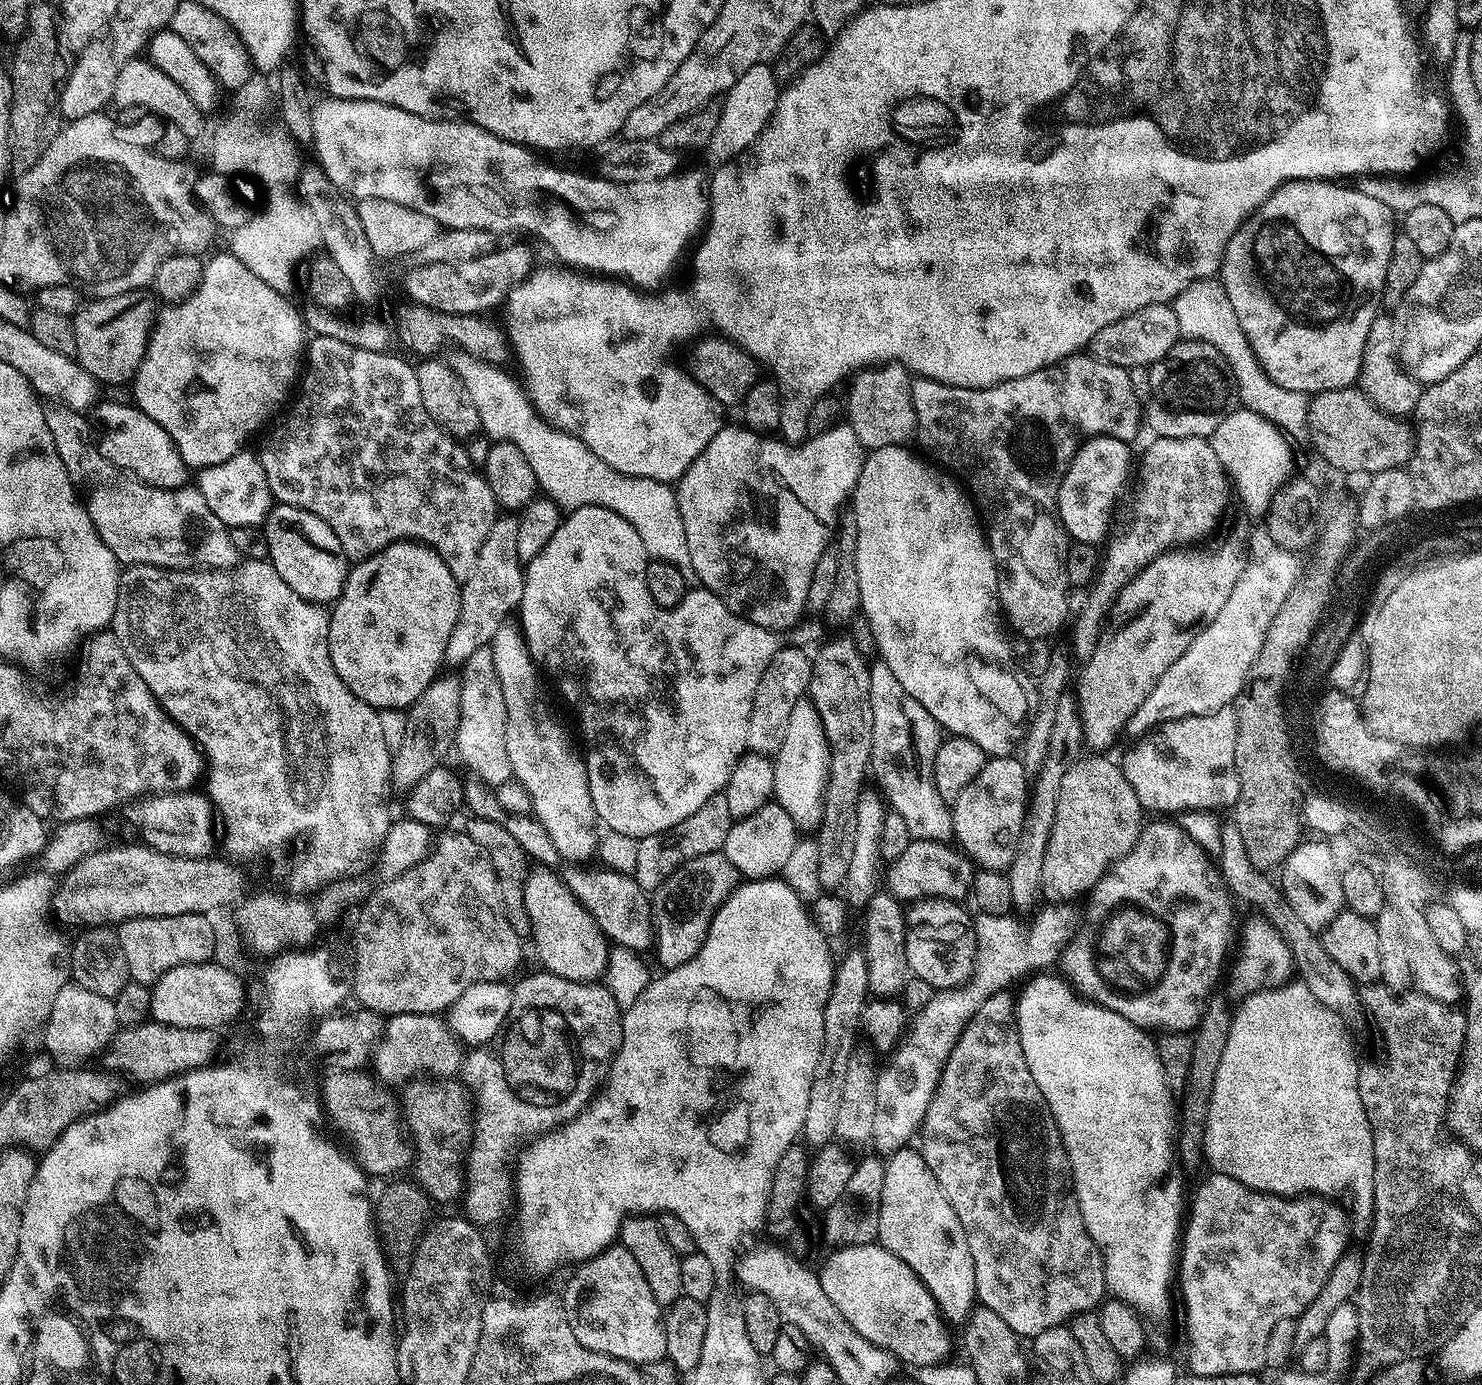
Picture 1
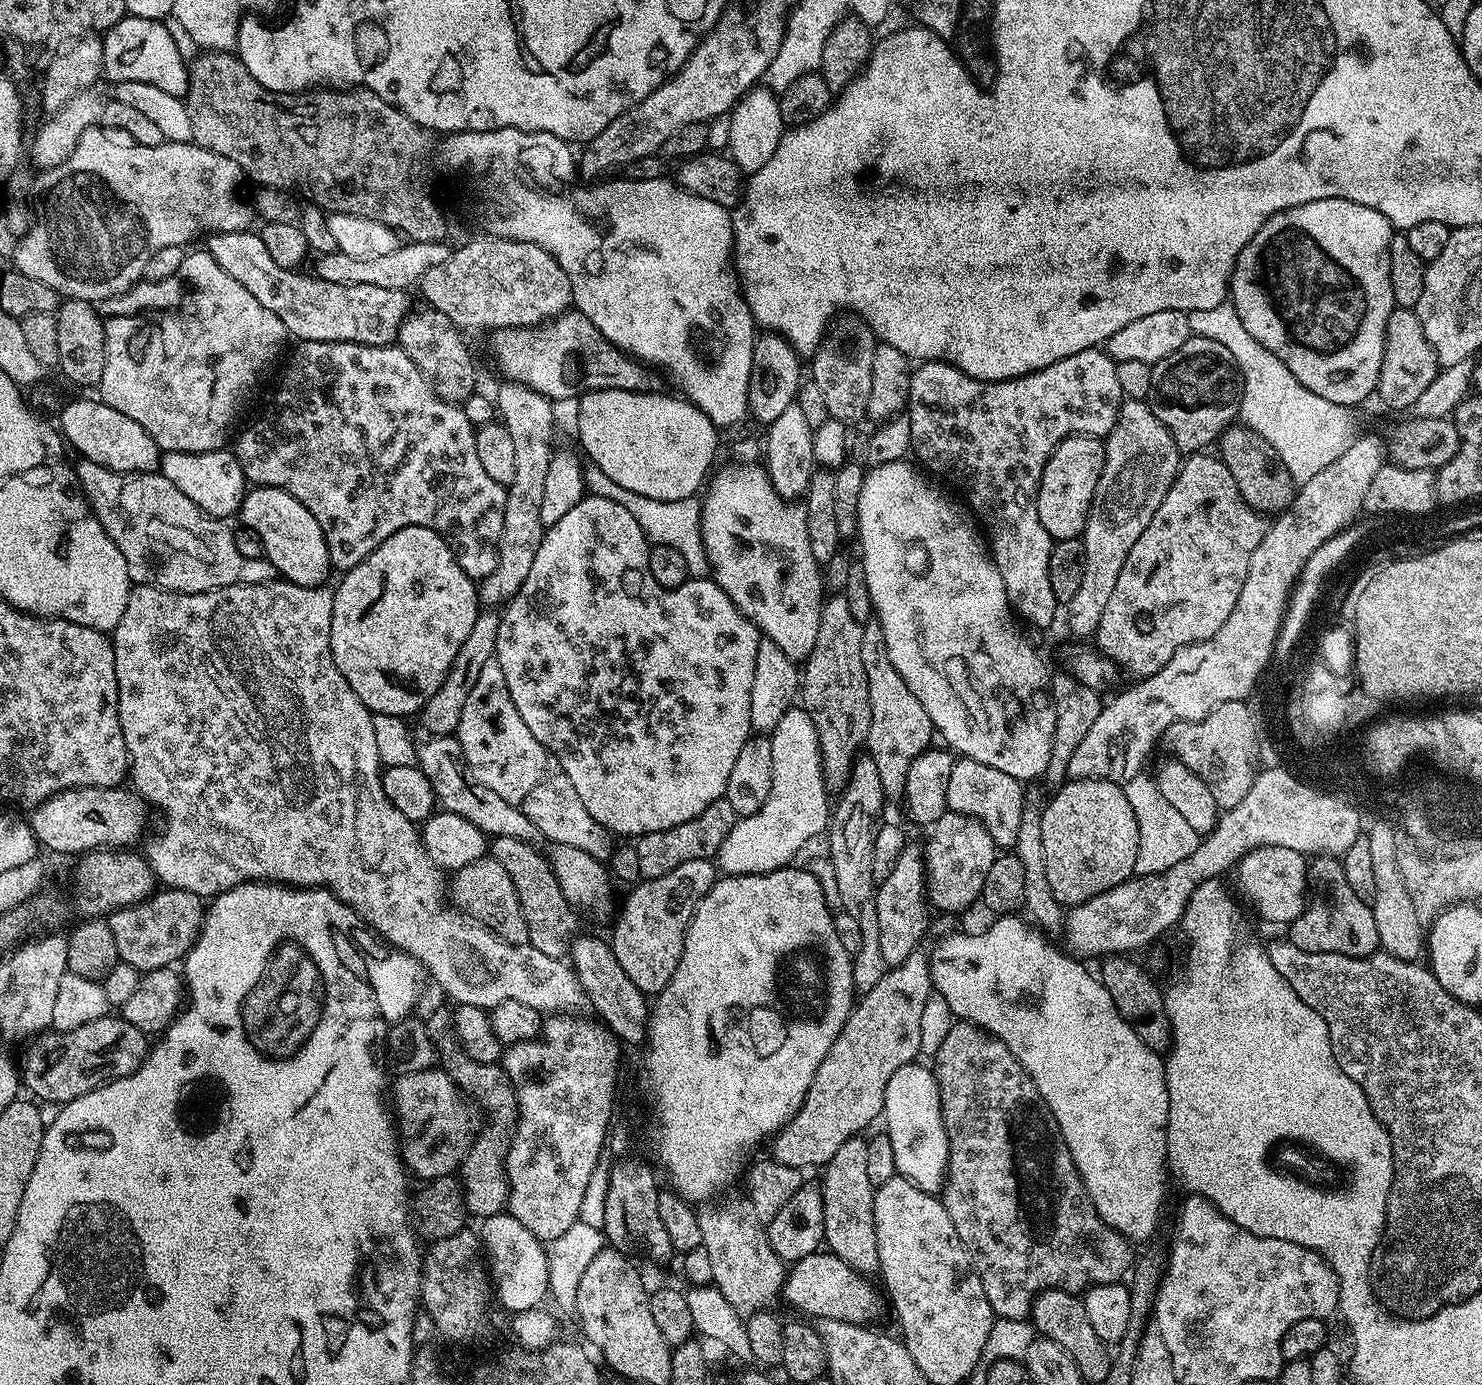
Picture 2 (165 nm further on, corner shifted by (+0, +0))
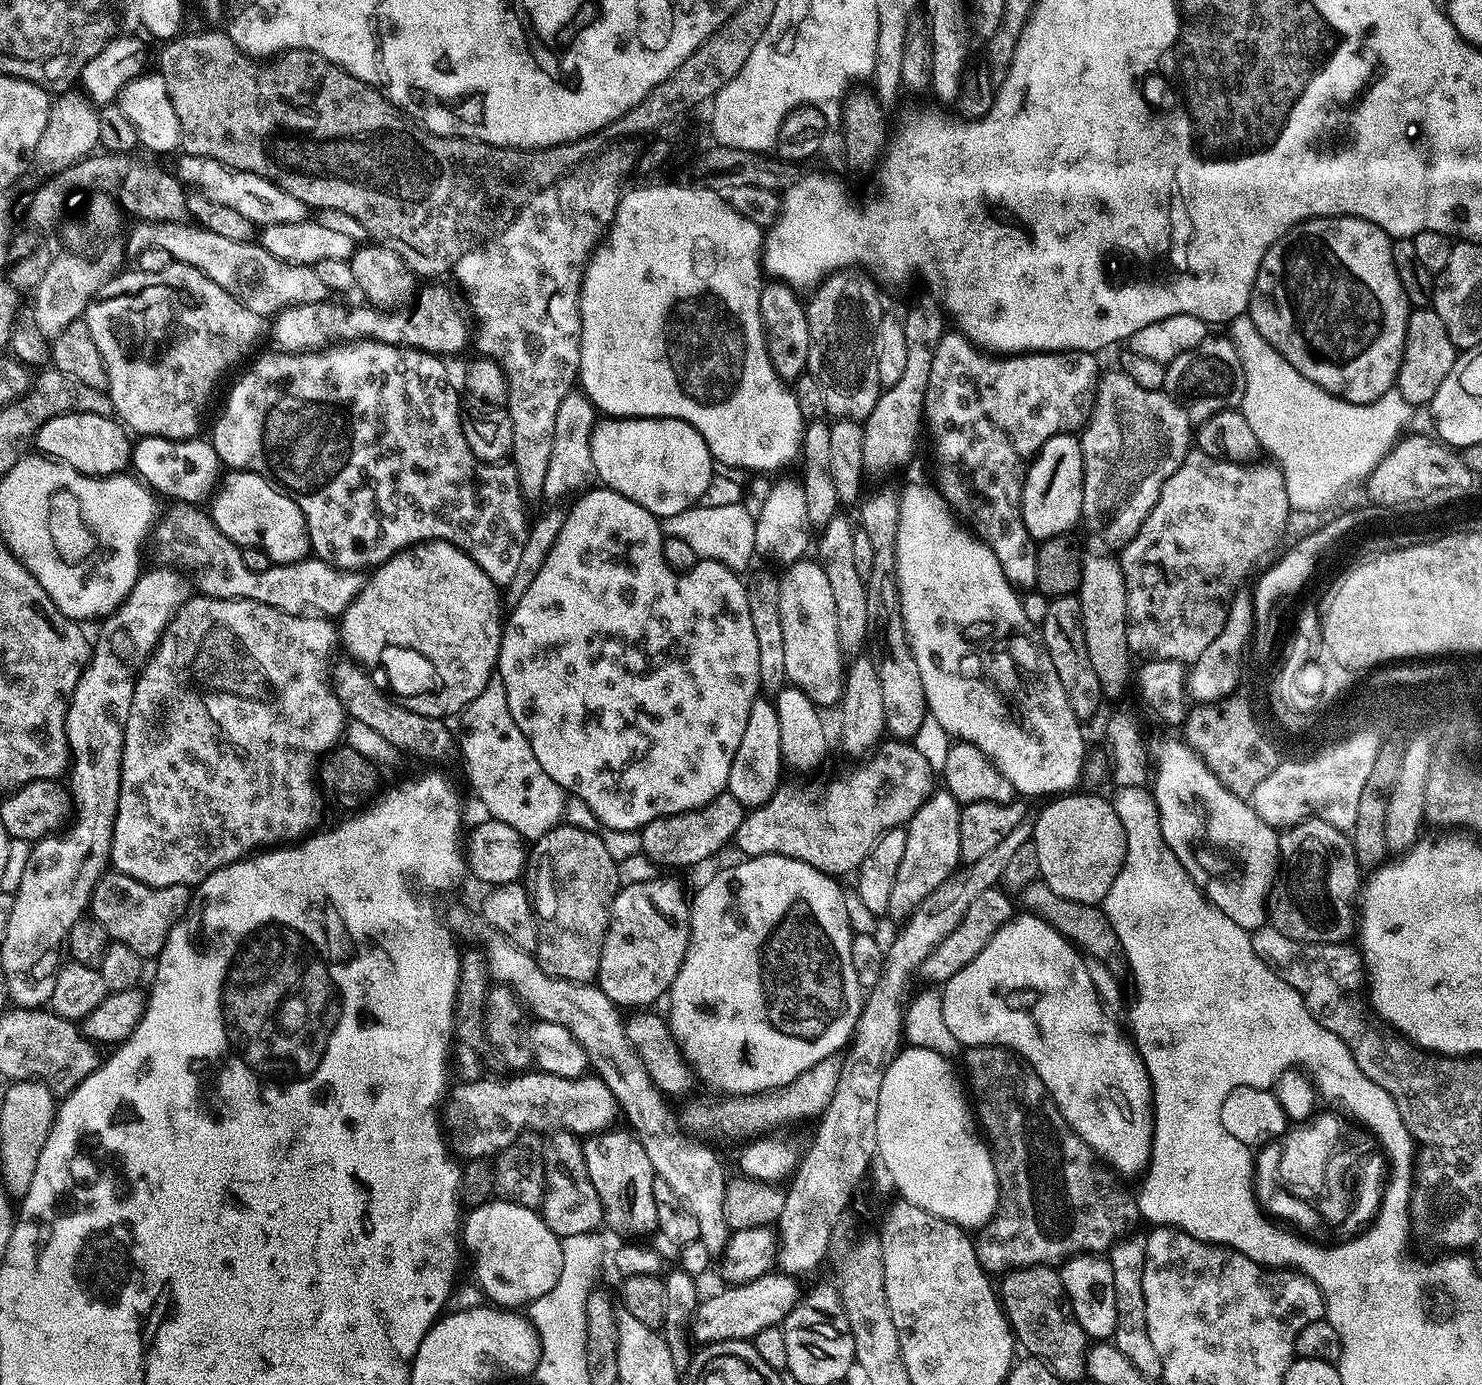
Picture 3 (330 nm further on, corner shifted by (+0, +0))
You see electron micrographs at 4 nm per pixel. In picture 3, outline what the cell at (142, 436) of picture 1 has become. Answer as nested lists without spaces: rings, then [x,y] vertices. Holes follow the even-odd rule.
[[[67,412],[65,416],[50,418],[38,430],[34,444],[43,455],[74,466],[84,476],[115,476],[129,467],[132,458],[134,444],[131,439],[128,441],[127,435],[112,416]]]

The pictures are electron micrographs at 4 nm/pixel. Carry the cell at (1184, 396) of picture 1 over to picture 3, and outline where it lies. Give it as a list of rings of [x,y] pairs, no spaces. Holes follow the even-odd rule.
[[[1209,334],[1202,343],[1194,346],[1194,350],[1178,354],[1178,358],[1174,358],[1166,365],[1163,391],[1182,406],[1189,421],[1196,426],[1203,424],[1214,414],[1225,412],[1228,408],[1239,409],[1245,390],[1246,378],[1242,362],[1234,350],[1232,341],[1224,334]]]

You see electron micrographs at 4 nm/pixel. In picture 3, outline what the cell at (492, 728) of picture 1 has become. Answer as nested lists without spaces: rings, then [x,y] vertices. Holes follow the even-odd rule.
[[[493,674],[486,682],[482,694],[474,698],[459,713],[460,728],[464,733],[458,736],[458,752],[464,755],[464,768],[468,771],[468,780],[476,791],[478,799],[491,819],[506,822],[525,841],[534,842],[546,834],[565,815],[566,793],[563,788],[542,770],[526,734],[518,730],[514,714],[510,714],[510,702],[506,702],[506,686],[498,674]]]

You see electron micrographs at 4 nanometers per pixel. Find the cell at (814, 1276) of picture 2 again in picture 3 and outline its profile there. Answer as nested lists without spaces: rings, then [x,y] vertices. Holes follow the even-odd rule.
[[[769,1274],[751,1280],[745,1284],[734,1284],[725,1287],[725,1292],[717,1296],[701,1299],[696,1309],[696,1318],[691,1327],[691,1333],[701,1340],[704,1346],[720,1344],[723,1340],[751,1341],[758,1330],[774,1328],[783,1325],[784,1319],[790,1314],[801,1299],[797,1277],[787,1274]]]

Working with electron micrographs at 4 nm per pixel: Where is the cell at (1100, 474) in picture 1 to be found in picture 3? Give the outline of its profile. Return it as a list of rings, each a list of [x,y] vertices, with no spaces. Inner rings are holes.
[[[1061,434],[1050,438],[1036,454],[1036,459],[1028,466],[1028,473],[1024,479],[1022,490],[1022,518],[1026,522],[1026,530],[1032,539],[1039,542],[1049,540],[1055,536],[1063,536],[1073,531],[1075,524],[1081,523],[1082,490],[1084,489],[1084,459],[1080,449],[1080,441],[1075,435]]]

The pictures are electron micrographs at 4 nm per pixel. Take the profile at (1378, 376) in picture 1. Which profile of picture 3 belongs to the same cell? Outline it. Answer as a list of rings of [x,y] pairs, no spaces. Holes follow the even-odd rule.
[[[1431,306],[1412,308],[1406,322],[1404,353],[1396,375],[1395,391],[1400,392],[1402,398],[1413,406],[1431,405],[1434,394],[1438,394],[1438,386],[1442,386],[1446,374],[1450,374],[1457,355],[1458,350],[1454,342],[1450,342],[1450,334],[1446,334],[1446,326],[1436,311]]]

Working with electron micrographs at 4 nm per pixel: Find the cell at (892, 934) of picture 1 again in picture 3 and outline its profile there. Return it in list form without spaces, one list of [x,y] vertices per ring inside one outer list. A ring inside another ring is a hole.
[[[946,790],[933,791],[926,802],[908,821],[906,827],[906,851],[902,857],[902,862],[898,866],[898,874],[894,878],[894,887],[890,893],[890,906],[888,916],[898,922],[905,922],[911,919],[915,911],[922,906],[922,902],[930,894],[934,894],[942,882],[946,882],[948,876],[952,875],[961,867],[960,843],[958,842],[958,822],[960,821],[961,803]]]

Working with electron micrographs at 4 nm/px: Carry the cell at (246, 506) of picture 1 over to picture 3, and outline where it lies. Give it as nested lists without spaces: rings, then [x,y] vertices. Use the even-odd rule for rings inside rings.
[[[140,436],[132,449],[131,467],[153,493],[169,496],[172,502],[200,506],[215,493],[222,465],[214,446],[204,438],[167,440],[161,436]]]

